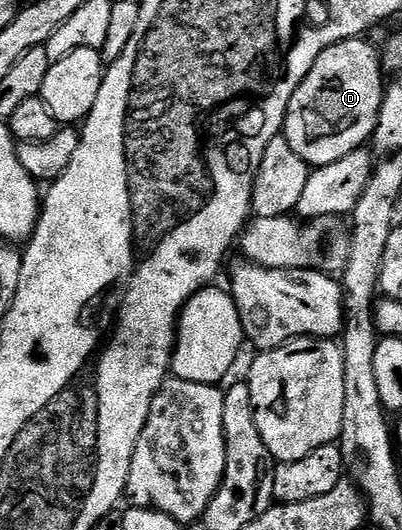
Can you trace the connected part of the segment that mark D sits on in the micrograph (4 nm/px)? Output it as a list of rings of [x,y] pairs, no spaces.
[[[367,38],[342,40],[326,48],[297,86],[283,120],[282,135],[308,164],[320,168],[345,158],[370,141],[383,101],[385,73],[381,52]]]

